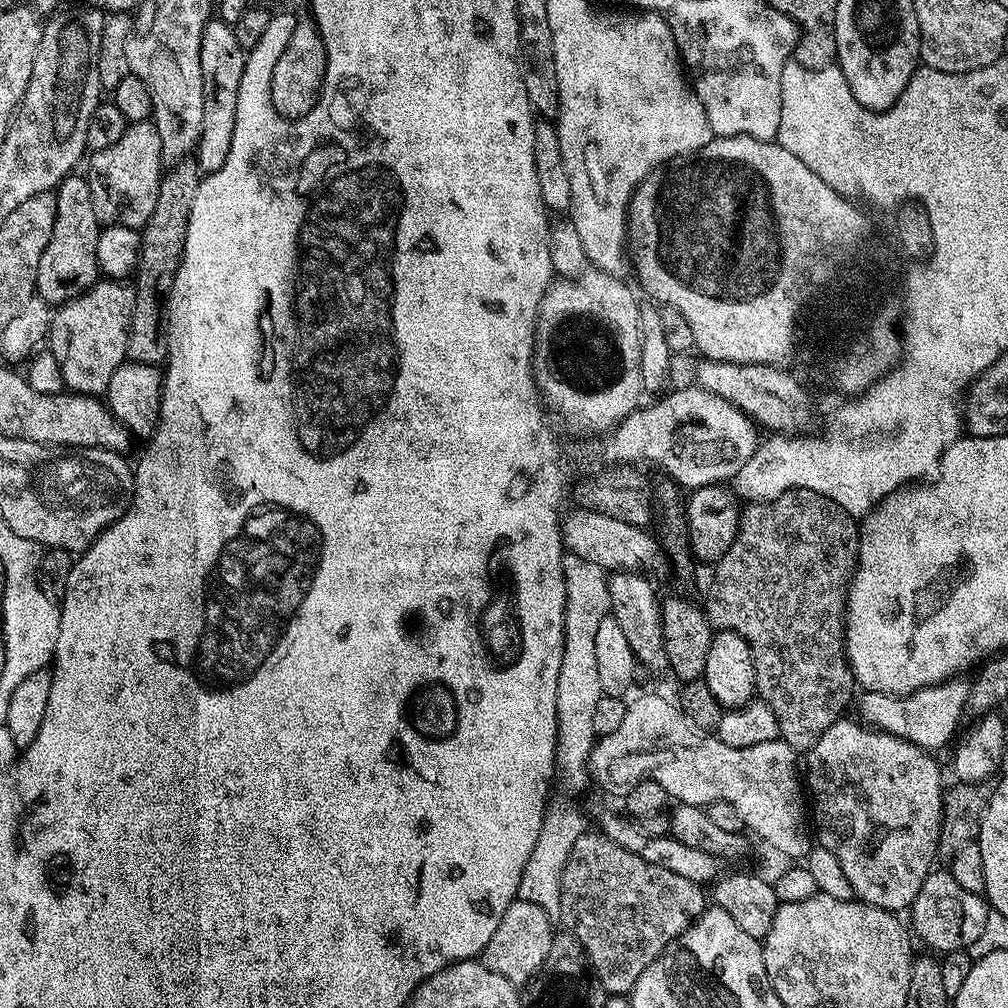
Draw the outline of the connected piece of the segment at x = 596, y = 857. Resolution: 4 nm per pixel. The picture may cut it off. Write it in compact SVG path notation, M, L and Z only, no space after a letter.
M584 831L566 858L558 916L583 946L595 983L601 984L605 993L624 996L631 993L642 970L704 913L706 892L690 878L662 870L596 832Z

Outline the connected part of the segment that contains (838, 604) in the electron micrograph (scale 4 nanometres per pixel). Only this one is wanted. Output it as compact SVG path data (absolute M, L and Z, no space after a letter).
M798 490L787 492L766 504L749 503L740 514L740 529L726 554L715 565L716 577L712 580L712 589L708 592L706 611L708 621L713 629L722 632L733 632L746 642L754 658L754 674L756 675L756 690L759 699L774 710L774 718L778 718L780 727L779 739L784 740L794 750L807 750L830 730L836 720L845 715L844 707L852 700L852 691L858 688L856 678L852 675L852 667L848 661L848 649L844 646L844 613L848 611L848 590L852 587L852 580L856 576L856 563L860 561L860 528L857 521L842 506L830 502L822 494L814 494L814 490Z

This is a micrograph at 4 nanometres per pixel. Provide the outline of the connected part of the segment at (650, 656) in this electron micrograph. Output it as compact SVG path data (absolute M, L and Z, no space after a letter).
M614 572L608 577L610 602L612 610L611 619L622 626L622 635L626 642L630 642L630 650L636 656L637 665L648 672L669 671L664 645L664 619L660 616L661 597L656 597L652 584L647 575L639 572Z

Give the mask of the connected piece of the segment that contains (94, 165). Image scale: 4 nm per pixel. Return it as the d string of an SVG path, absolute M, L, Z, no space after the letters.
M151 122L129 123L126 134L122 134L114 146L91 153L90 159L86 179L94 202L94 214L101 225L143 229L150 214L154 214L154 202L158 202L162 179L162 142L158 139L156 125Z

